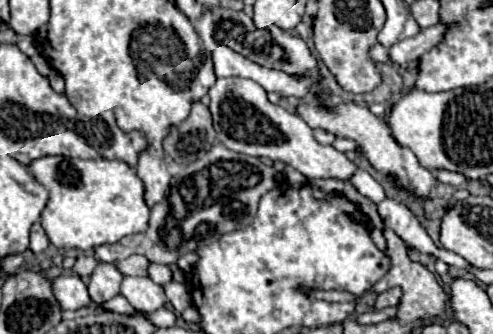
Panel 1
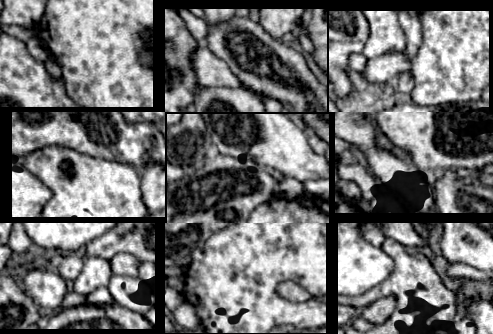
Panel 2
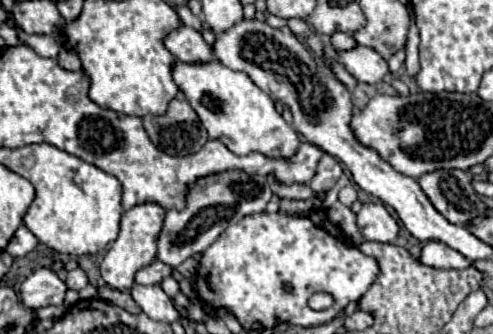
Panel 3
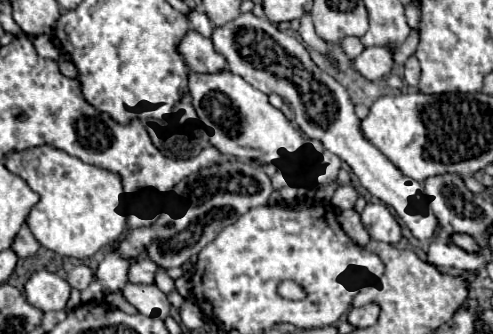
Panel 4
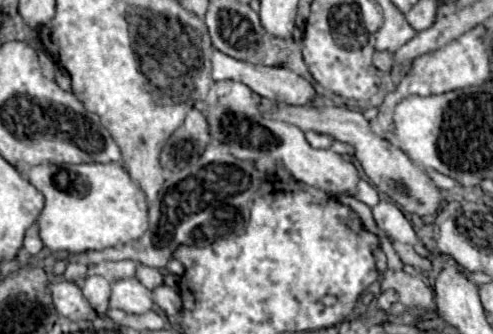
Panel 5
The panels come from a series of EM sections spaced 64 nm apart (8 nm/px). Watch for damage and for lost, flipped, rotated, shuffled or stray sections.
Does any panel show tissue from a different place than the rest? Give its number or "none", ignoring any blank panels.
none

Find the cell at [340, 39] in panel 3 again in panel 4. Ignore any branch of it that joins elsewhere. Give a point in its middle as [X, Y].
[353, 46]

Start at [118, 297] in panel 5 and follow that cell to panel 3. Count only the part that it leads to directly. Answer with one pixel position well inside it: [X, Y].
[157, 304]

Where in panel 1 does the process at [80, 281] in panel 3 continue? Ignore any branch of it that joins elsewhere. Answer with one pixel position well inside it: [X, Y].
[86, 266]

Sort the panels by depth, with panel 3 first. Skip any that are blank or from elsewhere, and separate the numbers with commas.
3, 4, 2, 1, 5

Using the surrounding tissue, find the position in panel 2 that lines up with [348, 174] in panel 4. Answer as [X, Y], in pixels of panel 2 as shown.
[354, 164]

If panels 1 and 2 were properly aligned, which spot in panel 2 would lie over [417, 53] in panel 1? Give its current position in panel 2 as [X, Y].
[406, 68]

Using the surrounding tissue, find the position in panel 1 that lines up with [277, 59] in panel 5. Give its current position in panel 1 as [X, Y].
[284, 55]

